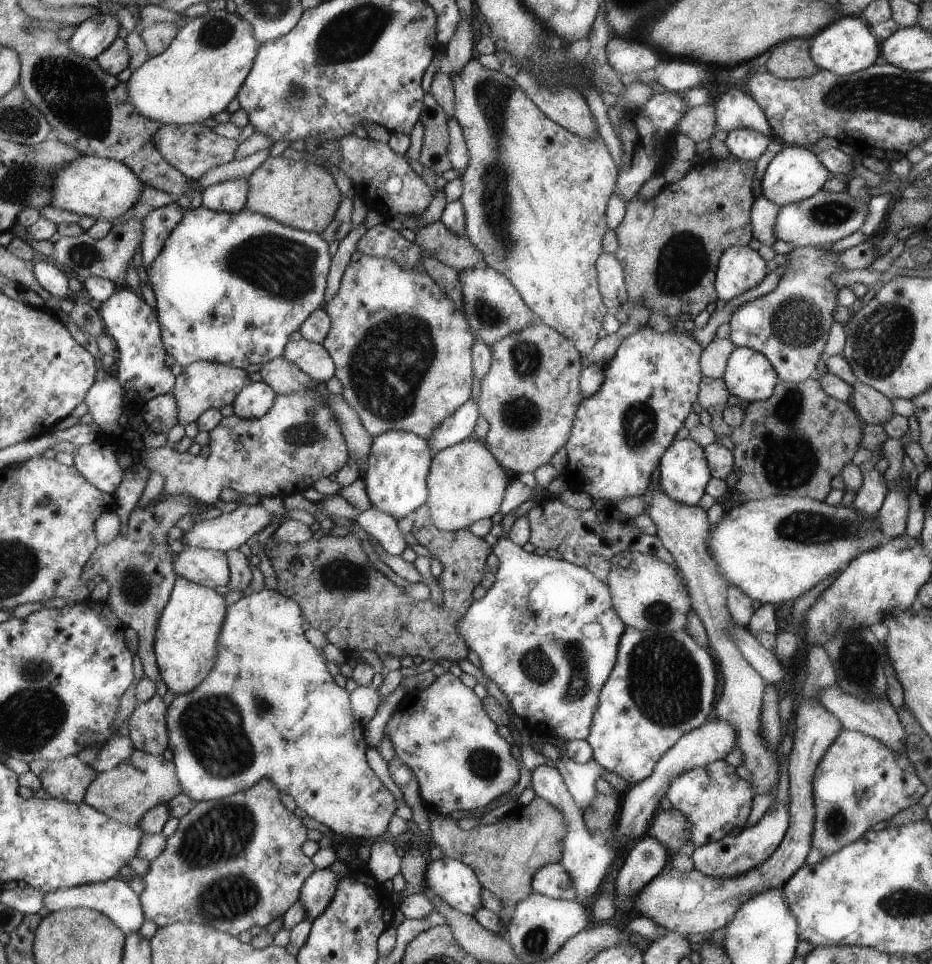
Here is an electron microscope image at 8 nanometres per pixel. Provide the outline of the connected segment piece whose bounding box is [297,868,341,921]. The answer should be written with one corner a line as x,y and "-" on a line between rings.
325,868
316,869
310,875
307,882
302,886
297,899
298,902
303,904
303,908
307,912
304,920
311,921
323,912
323,908
333,898
339,880
341,880
341,877
338,878
336,874

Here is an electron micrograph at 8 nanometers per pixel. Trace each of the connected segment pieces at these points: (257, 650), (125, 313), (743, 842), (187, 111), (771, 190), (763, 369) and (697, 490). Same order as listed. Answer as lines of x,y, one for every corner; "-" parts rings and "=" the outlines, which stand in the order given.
262,589
257,593
243,595
234,604
227,606
227,615
223,618
222,629
219,630
218,645
215,646
215,663
210,674
195,686
194,690
187,694
175,694
175,698
169,704
166,711
167,741
172,755
172,763
178,772
179,785
182,794
187,794
193,803
209,801
230,796
232,793
250,789
263,779
269,780
278,788
279,792
291,796
295,806
305,812
306,816
321,823
330,829
330,834
340,834
347,838
361,838
361,840
372,840
383,834
390,824
391,816
395,813
395,800
391,792
377,780
377,776
367,766
363,754
365,754
365,740
363,740
363,725
353,720
353,714
349,710
349,698
343,688
339,688
333,678
327,672
325,656
323,651
313,648
305,638
301,624
306,624
301,618
299,606
294,600
289,600
285,595
276,591
=
126,286
120,287
100,308
105,322
106,333
117,346
117,380
125,392
137,392
139,398
150,400
155,396
167,394
173,388
173,376
165,368
165,352
161,348
161,328
153,310
143,302
139,294
=
775,800
756,824
749,828
743,827
743,830
737,836
723,836
717,842
696,847
690,855
694,870
706,876
715,876
715,878
730,878
731,876
737,876
737,874
743,874
743,872
759,866
761,862
771,857
771,854
778,849
779,844
786,836
788,825
788,806
=
210,10
201,16
189,19
183,28
179,27
174,41
163,50
163,53
150,57
139,68
131,71
124,96
139,116
147,120
155,120
161,126
201,124
201,120
221,112
227,106
227,102
238,94
247,74
250,73
257,53
258,42
255,42
249,23
239,18
236,13
=
784,145
783,149
773,156
765,174
761,176
761,195
779,207
810,198
819,192
819,188
823,186
829,174
829,170
825,170
819,164
820,161
807,148
799,148
798,145
=
735,347
722,377
729,395
751,403
767,400
774,393
774,368
765,355
747,347
=
688,437
683,440
672,441
671,445
667,446
660,459
659,470
661,490
669,498
673,498
675,502
681,502
681,504
688,506
698,505
699,498
703,497
705,486
711,478
705,461
704,448

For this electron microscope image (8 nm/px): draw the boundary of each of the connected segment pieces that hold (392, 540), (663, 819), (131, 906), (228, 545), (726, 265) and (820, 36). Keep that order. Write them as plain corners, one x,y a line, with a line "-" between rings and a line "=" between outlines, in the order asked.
369,507
362,513
357,514
354,522
368,536
375,538
378,545
389,556
400,556
407,546
403,534
397,528
396,519
391,518
389,514
383,514
383,512
375,510
375,508
=
659,808
650,821
647,835
655,838
663,847
673,852
686,844
690,838
689,824
679,810
=
120,877
111,878
106,882
99,882
97,884
85,884
74,888
49,892
45,896
45,905
49,911
61,911
78,907
97,910
111,918
125,932
125,935
127,935
127,932
138,932
144,920
139,898
127,886
127,879
=
259,504
255,506
237,505
237,508
229,514
219,514
217,518
211,520
192,522
191,528
182,532
182,542
185,547
212,549
225,553
229,550
239,549
241,544
251,536
257,535
271,520
273,520
273,516
=
731,246
719,258
715,293
719,299
729,301
757,286
767,272
766,262
755,250
748,246
=
860,16
837,18
812,38
810,58
818,69
824,69
839,76
867,69
867,66
875,63
879,54
877,40
871,34

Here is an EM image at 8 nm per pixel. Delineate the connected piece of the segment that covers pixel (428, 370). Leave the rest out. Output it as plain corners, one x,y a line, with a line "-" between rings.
361,256
357,262
349,262
347,268
343,270
341,276
341,284
337,288
335,298
331,298
331,302
327,302
327,306
323,309
330,316
330,331
327,334
322,346
327,350
331,360
335,366
334,377
339,380
342,385
342,398
355,410
357,418
363,429
371,438
382,434
387,430
407,430
412,434
417,434
421,438
427,438
429,434
433,434
439,428
439,424
443,422
443,418
451,416
460,407
462,407
471,395
471,354
469,348
473,345
473,336
469,332
469,326
465,322
464,314
457,312
453,308
453,304
449,302
449,298
439,290
439,286
427,276
427,272
417,266
417,268
401,268
399,264
387,260
387,258
375,258
375,256

